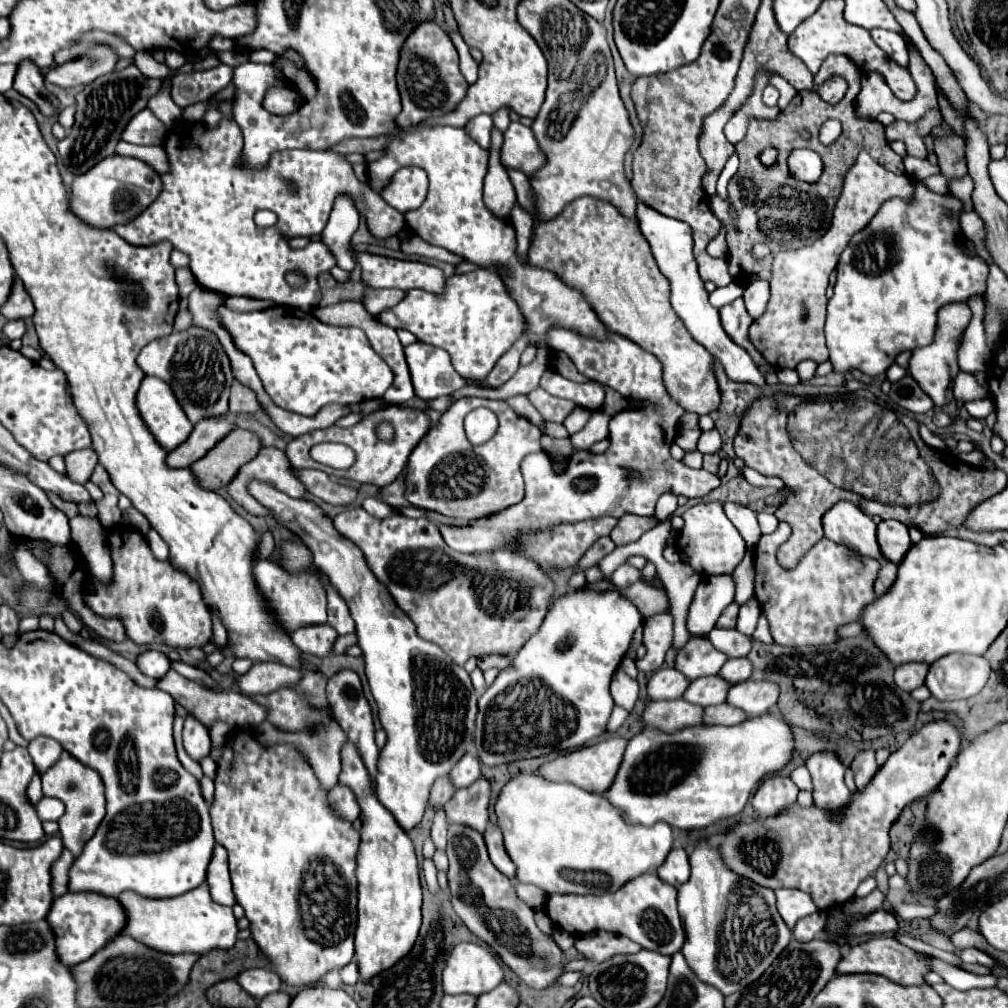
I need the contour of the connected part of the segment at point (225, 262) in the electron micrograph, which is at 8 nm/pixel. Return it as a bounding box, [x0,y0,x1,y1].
[114,118,406,311]

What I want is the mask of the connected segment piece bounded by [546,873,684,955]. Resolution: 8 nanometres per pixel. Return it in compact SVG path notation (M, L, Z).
M644 873L634 881L628 881L616 893L606 895L550 895L546 909L548 917L558 929L568 933L590 933L590 931L612 931L630 937L642 949L658 951L662 955L674 955L684 943L682 921L678 919L676 887L666 885L656 873Z

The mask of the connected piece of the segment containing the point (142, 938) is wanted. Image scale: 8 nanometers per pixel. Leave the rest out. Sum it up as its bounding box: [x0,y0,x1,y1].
[120,883,238,955]

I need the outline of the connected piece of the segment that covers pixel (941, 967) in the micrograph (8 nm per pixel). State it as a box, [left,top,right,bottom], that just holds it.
[926,955,996,989]

